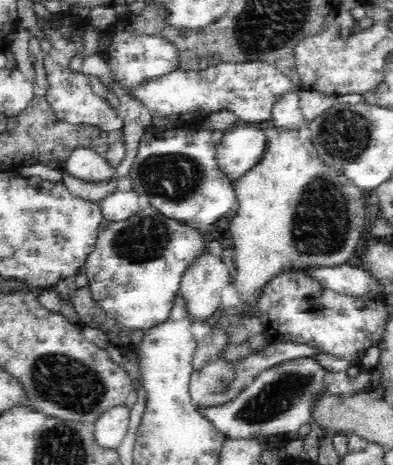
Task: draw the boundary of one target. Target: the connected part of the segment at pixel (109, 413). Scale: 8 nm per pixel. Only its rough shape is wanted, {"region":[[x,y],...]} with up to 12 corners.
{"region":[[131,406],[106,410],[92,426],[102,447],[118,449],[129,432]]}

